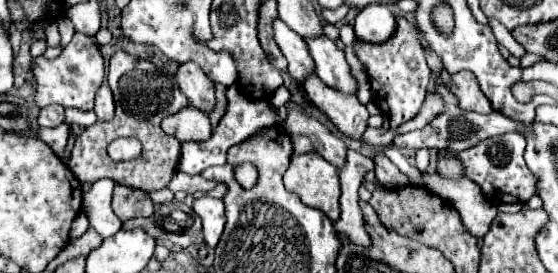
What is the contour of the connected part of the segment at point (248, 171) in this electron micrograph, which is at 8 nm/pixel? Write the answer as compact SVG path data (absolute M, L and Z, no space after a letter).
M244 163L234 168L234 176L244 189L251 189L257 181L258 172L251 163Z

